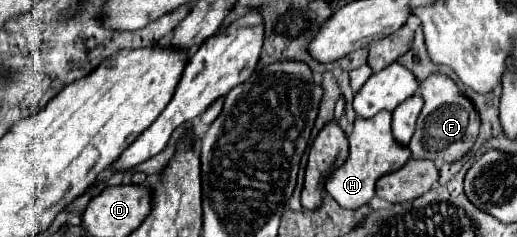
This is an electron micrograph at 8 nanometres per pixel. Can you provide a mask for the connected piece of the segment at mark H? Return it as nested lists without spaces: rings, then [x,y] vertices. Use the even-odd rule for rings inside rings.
[[[378,112],[374,118],[356,118],[354,120],[354,132],[350,134],[350,156],[346,158],[346,162],[336,168],[324,182],[326,192],[342,206],[342,208],[350,208],[356,210],[360,206],[364,206],[372,196],[374,196],[374,184],[380,176],[390,174],[398,168],[402,168],[408,158],[410,152],[406,146],[400,146],[394,136],[392,136],[392,128],[390,128],[390,112]]]

